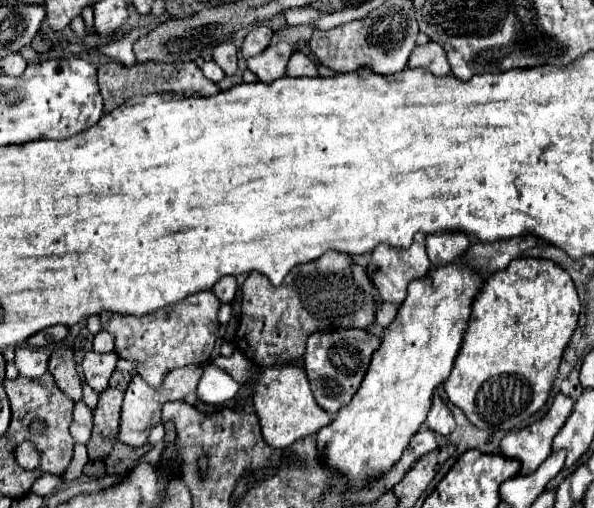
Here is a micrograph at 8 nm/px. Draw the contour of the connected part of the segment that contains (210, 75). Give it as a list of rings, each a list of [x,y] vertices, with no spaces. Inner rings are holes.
[[[206,62],[206,64],[202,66],[202,72],[204,72],[204,76],[206,76],[208,80],[212,80],[212,82],[220,82],[220,80],[224,78],[224,72],[222,72],[222,68],[220,68],[216,62]]]

